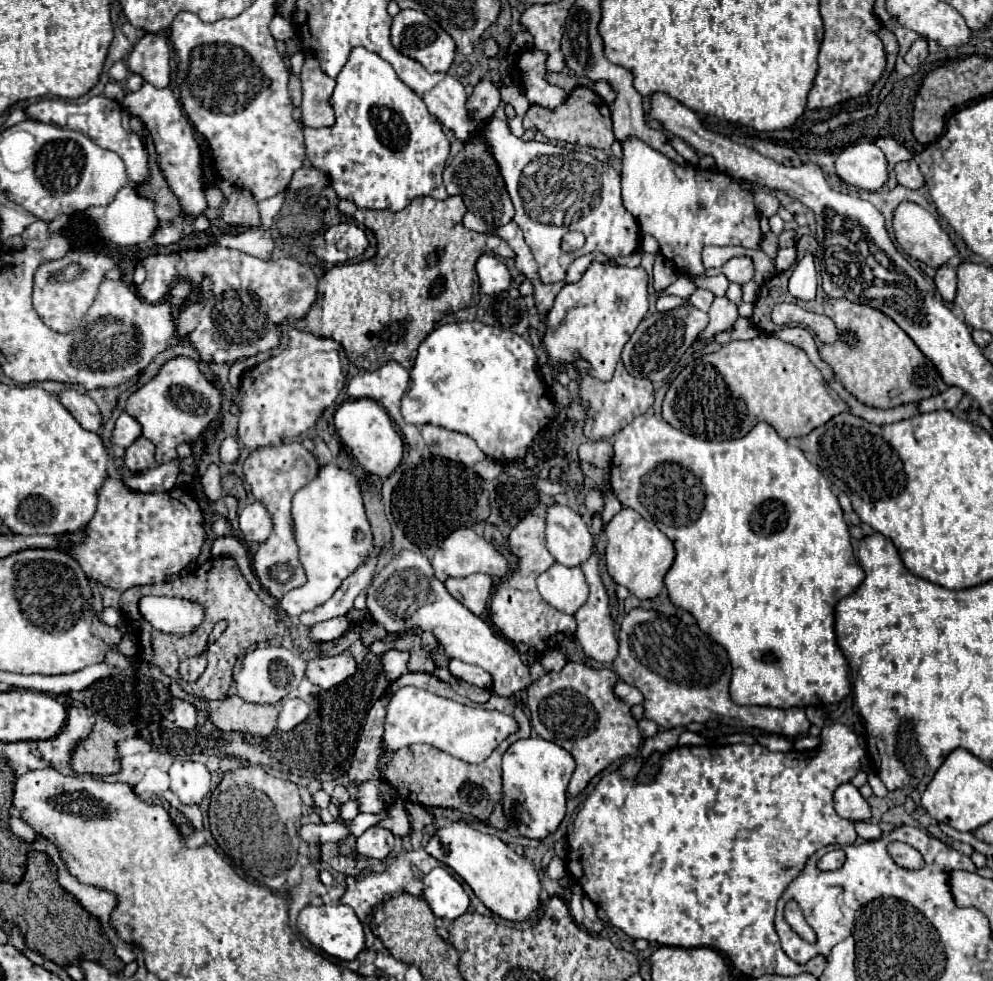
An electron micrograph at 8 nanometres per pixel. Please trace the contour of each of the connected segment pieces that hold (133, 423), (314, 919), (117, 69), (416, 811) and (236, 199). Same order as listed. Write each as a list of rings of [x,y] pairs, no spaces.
[[[123,412],[117,418],[115,430],[113,430],[113,442],[121,448],[129,448],[139,436],[141,436],[141,424],[133,416]]]
[[[323,904],[323,906],[305,906],[297,918],[299,932],[325,954],[339,960],[355,960],[357,954],[365,948],[365,934],[359,918],[353,908],[345,904]]]
[[[117,60],[117,62],[111,66],[109,76],[111,76],[111,80],[115,80],[115,82],[125,82],[127,76],[129,76],[129,70],[127,70],[125,62],[123,62],[123,60]]]
[[[407,804],[407,812],[411,816],[411,844],[413,848],[419,848],[421,842],[421,830],[433,822],[433,816],[421,806],[421,804]]]
[[[237,188],[231,194],[231,200],[223,206],[223,210],[217,216],[219,220],[223,220],[223,224],[227,228],[235,228],[235,226],[243,226],[243,228],[259,228],[261,220],[257,214],[257,202],[253,200],[249,190]]]

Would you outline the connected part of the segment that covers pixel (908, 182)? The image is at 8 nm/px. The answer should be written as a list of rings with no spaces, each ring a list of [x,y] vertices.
[[[915,160],[899,162],[895,166],[895,174],[897,174],[899,184],[905,186],[905,188],[917,190],[917,188],[921,188],[925,184],[925,178],[923,178],[923,174],[921,174],[921,170],[919,170],[919,166],[917,166]]]

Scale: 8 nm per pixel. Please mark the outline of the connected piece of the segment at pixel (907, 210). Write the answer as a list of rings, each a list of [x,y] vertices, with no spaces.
[[[901,202],[895,210],[893,216],[893,230],[895,230],[895,238],[901,244],[901,248],[915,260],[921,260],[923,264],[931,266],[931,268],[941,268],[945,264],[949,264],[951,258],[955,258],[959,254],[957,246],[951,242],[949,234],[939,226],[939,222],[919,204],[913,202]]]

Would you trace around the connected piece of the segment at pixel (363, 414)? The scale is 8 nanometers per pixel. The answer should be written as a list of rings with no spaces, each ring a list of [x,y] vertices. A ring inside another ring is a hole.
[[[347,400],[335,412],[335,432],[343,446],[351,452],[351,456],[359,462],[365,474],[387,478],[399,466],[403,458],[403,440],[399,432],[393,428],[391,418],[387,416],[385,408],[379,406],[375,400]]]

